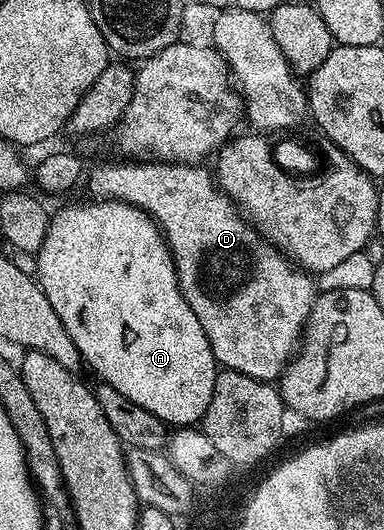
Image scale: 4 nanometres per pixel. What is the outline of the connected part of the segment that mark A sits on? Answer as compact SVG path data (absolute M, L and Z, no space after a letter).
M121 201L91 202L52 213L47 238L36 253L35 279L47 294L47 302L55 306L59 322L67 326L71 342L79 346L82 361L90 364L104 383L119 390L135 406L155 414L166 426L196 425L211 402L219 365L199 318L195 318L195 310L183 298L173 256L161 229L141 208Z

